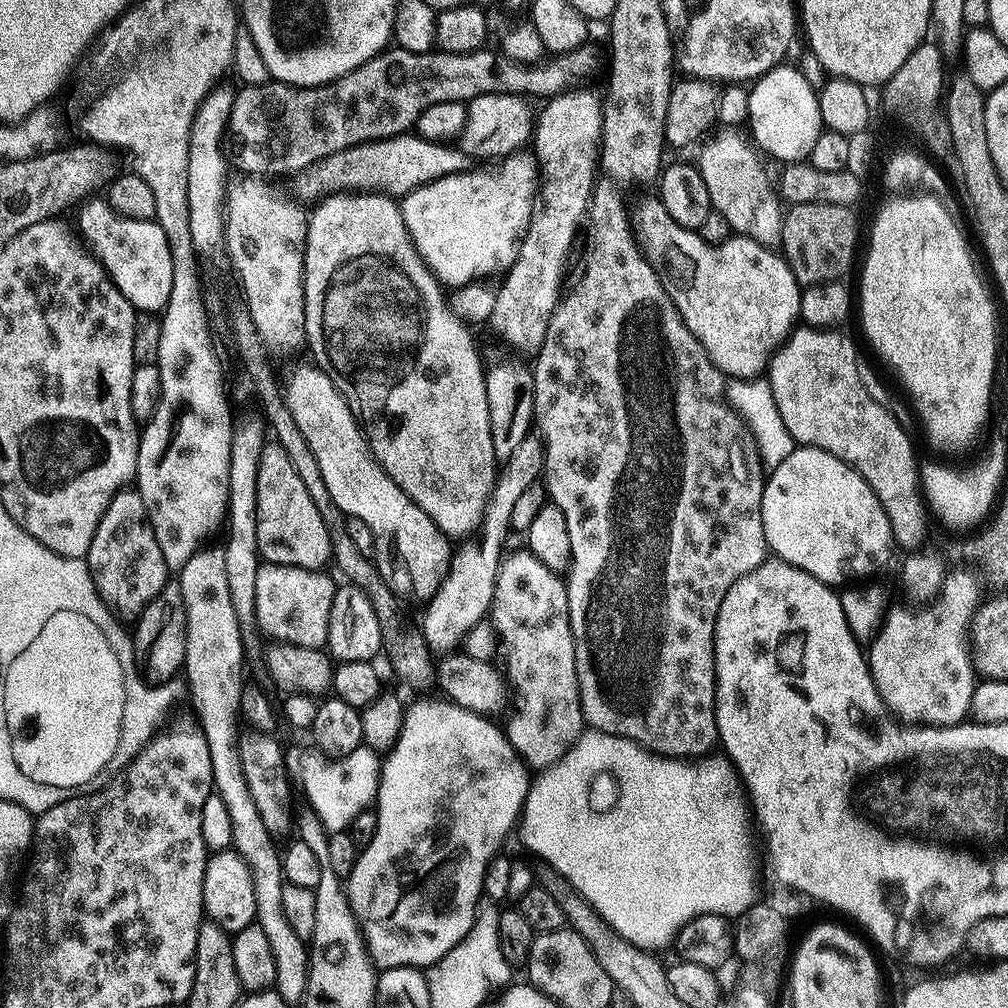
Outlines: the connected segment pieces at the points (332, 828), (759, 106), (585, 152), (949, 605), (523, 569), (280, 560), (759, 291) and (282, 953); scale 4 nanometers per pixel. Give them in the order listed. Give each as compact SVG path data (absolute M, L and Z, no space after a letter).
M363 746L354 749L349 756L325 758L323 755L303 757L299 765L300 780L304 783L307 803L316 812L329 833L351 829L352 796L364 796L368 784L380 784L381 757L372 748Z
M788 67L771 68L751 85L747 127L752 128L751 139L761 153L769 152L774 159L783 162L804 162L810 150L814 150L814 142L818 142L824 120L820 117L817 89L812 88L806 78L802 78L799 67Z
M569 90L553 96L548 104L534 120L534 155L540 169L542 183L538 188L538 211L535 213L532 226L529 228L524 241L520 243L520 253L516 256L511 268L507 269L503 277L504 285L495 289L496 301L492 310L490 326L512 348L520 352L535 354L540 351L542 342L546 338L546 330L550 318L556 313L557 305L562 300L560 294L560 278L564 266L564 258L572 244L572 238L576 234L576 226L579 220L585 217L590 204L590 197L597 183L597 161L592 158L592 144L600 141L600 127L604 121L602 100L599 95L592 92L580 92L584 90Z
M949 571L945 575L940 595L936 597L934 603L921 610L910 612L906 608L889 607L878 633L870 641L866 655L868 669L874 678L874 686L889 713L905 725L952 728L956 724L965 723L968 716L970 698L976 689L978 677L972 667L966 629L971 625L972 615L982 600L981 585L977 577L971 571L968 572Z
M527 550L516 552L513 556L505 555L500 561L499 571L496 576L496 589L494 590L494 599L490 609L491 619L494 621L495 627L499 629L508 639L512 646L512 652L508 658L508 668L506 667L507 679L514 687L514 692L520 695L520 713L513 718L509 724L506 724L506 735L512 741L512 745L516 747L516 751L524 758L525 764L532 770L543 770L550 764L556 764L560 760L562 754L571 746L580 733L585 731L584 711L580 705L580 691L578 690L578 674L576 673L576 659L574 658L574 638L572 637L572 627L570 626L570 618L568 617L568 586L567 583L557 573L552 572L542 562L538 562L538 558L534 553Z
M265 443L257 474L257 550L269 564L294 565L317 570L329 563L330 537L314 506L316 496L304 485L300 472L280 444Z
M656 194L637 202L636 209L631 209L630 221L641 252L650 262L654 274L658 274L682 322L686 322L690 334L694 334L706 350L710 362L733 380L750 381L763 377L777 348L797 327L800 315L802 285L794 278L783 255L745 236L733 235L720 244L708 244L699 231L678 226Z
M201 547L186 562L186 566L178 569L178 583L182 590L184 617L186 618L186 654L184 655L183 675L188 675L188 688L192 691L192 704L200 718L198 727L203 732L210 746L210 766L212 767L212 786L215 795L222 798L226 811L230 813L230 826L234 829L232 848L246 862L250 870L250 878L254 882L254 906L256 907L255 923L266 930L266 938L270 942L270 950L274 950L274 966L276 967L276 983L274 990L289 1006L303 1001L304 991L308 988L308 954L309 945L298 934L294 934L294 926L286 922L286 914L282 914L282 886L284 878L284 862L281 849L276 849L273 833L266 830L262 818L258 814L258 806L254 806L254 797L250 794L250 786L246 786L246 774L242 774L242 758L240 757L240 742L236 732L236 720L241 719L240 695L246 687L246 671L243 660L242 638L239 636L238 619L234 614L234 605L230 598L230 587L226 580L226 562L224 553L219 547Z

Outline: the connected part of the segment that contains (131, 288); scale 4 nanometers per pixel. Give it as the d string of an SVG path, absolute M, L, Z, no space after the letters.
M97 198L89 199L87 203L83 205L83 208L85 208L82 214L84 216L86 228L89 234L94 238L94 244L97 248L95 248L95 251L98 253L100 262L104 264L109 273L109 276L113 281L115 281L118 288L122 290L122 294L126 297L127 300L129 300L129 302L131 302L133 308L139 310L140 312L151 312L153 314L163 313L165 306L167 306L170 302L170 290L174 286L174 262L170 258L170 246L166 242L166 234L162 230L162 226L158 226L155 220L131 220L125 216L120 216L117 214L117 212L113 212L112 207L103 199L96 199Z

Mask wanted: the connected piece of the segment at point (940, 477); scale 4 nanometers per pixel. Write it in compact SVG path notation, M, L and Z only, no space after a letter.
M977 459L965 472L936 460L928 460L925 464L923 461L919 465L920 490L927 511L931 519L935 523L937 520L946 531L972 534L989 519L1002 486L996 483L996 472L984 472L984 464L988 464L988 460Z

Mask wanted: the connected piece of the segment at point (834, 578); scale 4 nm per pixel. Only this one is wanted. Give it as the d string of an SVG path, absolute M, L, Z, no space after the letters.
M806 446L795 447L795 450L769 473L763 490L762 522L763 532L766 534L769 549L775 554L777 559L784 560L788 564L806 570L807 573L810 573L812 576L818 578L819 581L829 586L837 586L836 584L846 581L850 575L864 576L876 571L889 560L892 554L892 548L894 549L895 545L893 532L890 530L889 518L886 516L886 512L883 510L878 496L874 494L869 484L848 464L820 448Z

